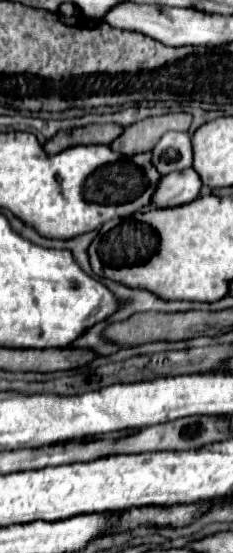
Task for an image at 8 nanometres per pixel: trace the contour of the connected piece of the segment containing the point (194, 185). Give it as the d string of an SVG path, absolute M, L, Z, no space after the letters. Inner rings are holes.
M193 168L171 172L167 176L161 176L159 184L155 186L155 192L151 196L151 206L155 208L173 208L183 206L199 196L201 184L199 176L195 176Z

